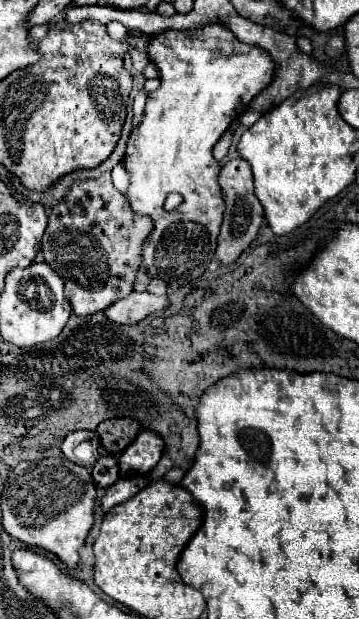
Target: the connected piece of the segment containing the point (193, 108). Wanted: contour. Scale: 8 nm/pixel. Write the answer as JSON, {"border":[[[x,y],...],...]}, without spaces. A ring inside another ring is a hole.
{"border":[[[208,25],[192,31],[166,31],[156,35],[148,45],[148,57],[158,67],[162,85],[150,93],[140,125],[132,131],[122,159],[124,169],[130,175],[126,199],[136,215],[150,217],[154,223],[142,245],[142,265],[146,267],[146,273],[154,279],[166,281],[168,285],[186,287],[194,279],[202,277],[210,265],[224,215],[224,199],[218,185],[220,163],[212,157],[212,147],[232,121],[244,113],[250,101],[264,87],[268,87],[276,65],[268,59],[264,49],[240,43],[224,25]],[[168,193],[180,193],[184,197],[182,205],[166,211],[164,201]]]}

